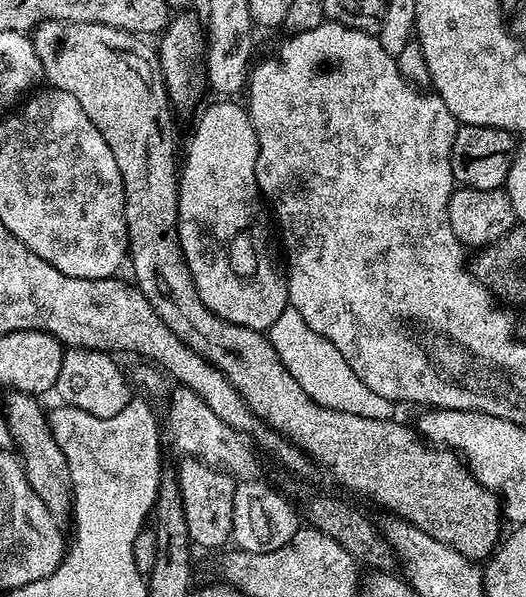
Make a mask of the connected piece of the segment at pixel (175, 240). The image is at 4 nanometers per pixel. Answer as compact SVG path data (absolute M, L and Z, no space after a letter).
M71 21L40 23L32 31L32 40L40 59L43 78L53 88L68 91L68 95L72 95L72 99L84 107L84 115L88 115L88 119L92 119L92 127L104 135L104 143L108 143L108 151L112 151L112 159L116 159L116 167L120 167L124 187L128 265L134 268L133 280L138 290L144 299L148 299L148 303L152 303L156 315L164 319L168 331L172 331L172 335L179 337L188 347L192 347L192 351L196 351L205 361L212 363L212 367L222 372L224 379L236 387L244 403L248 403L250 410L265 425L305 450L317 468L319 465L327 469L344 488L371 497L378 504L391 509L390 513L395 518L412 523L420 531L432 535L432 539L440 539L440 543L460 551L460 555L469 561L485 562L498 548L504 533L502 502L498 494L484 487L471 475L466 462L457 453L427 443L408 426L390 417L376 419L324 408L310 398L300 383L296 383L292 371L284 367L280 355L276 355L276 347L272 347L265 332L220 319L208 311L200 299L190 264L182 254L180 161L174 158L175 118L172 116L164 75L158 62L157 48L151 42L150 45L146 42L149 40L128 33L125 29Z

